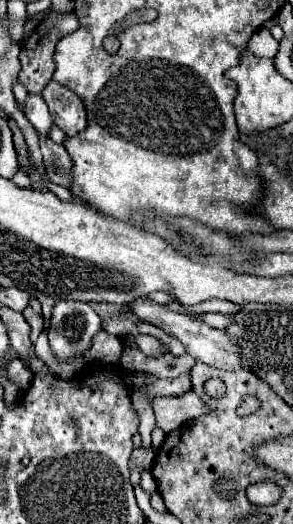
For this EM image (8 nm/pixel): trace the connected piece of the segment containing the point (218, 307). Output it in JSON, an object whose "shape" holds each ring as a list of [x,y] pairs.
{"shape":[[[212,299],[193,306],[183,306],[189,313],[221,313],[233,315],[240,311],[240,307],[230,301]]]}

